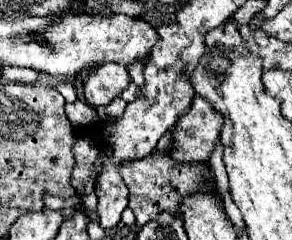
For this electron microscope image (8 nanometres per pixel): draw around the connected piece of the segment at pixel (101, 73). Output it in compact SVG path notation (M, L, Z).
M101 64L91 72L91 76L83 82L85 100L89 106L105 106L113 98L117 98L127 84L131 82L129 72L121 64Z

